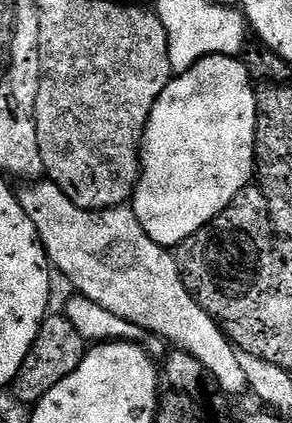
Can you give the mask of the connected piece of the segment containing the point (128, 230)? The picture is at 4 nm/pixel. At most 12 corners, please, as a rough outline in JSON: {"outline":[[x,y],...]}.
{"outline":[[16,195],[77,295],[247,391],[220,325],[133,207]]}

